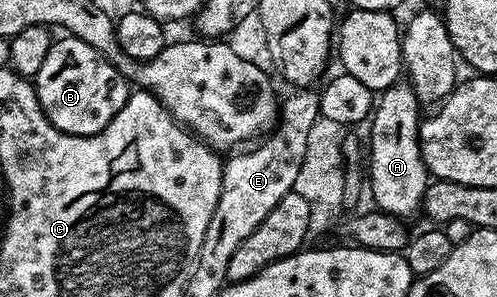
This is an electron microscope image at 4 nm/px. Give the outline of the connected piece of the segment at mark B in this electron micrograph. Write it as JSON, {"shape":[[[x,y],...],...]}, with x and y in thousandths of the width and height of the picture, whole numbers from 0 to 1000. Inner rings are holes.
{"shape":[[[139,114],[127,135],[111,131],[97,168],[97,195],[89,195],[89,222],[80,222],[76,253],[64,279],[89,384],[123,444],[147,458],[183,458],[217,411],[249,357],[266,296],[252,256],[245,256],[177,141]]]}

